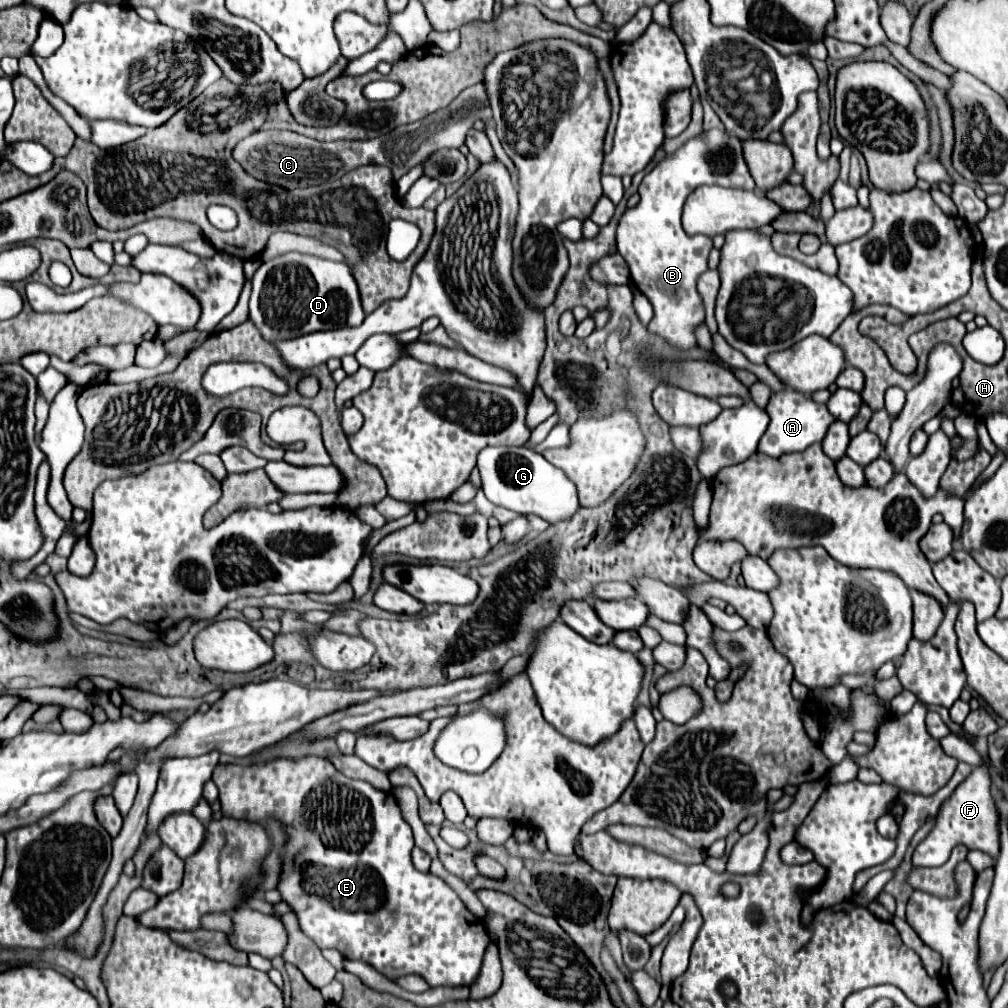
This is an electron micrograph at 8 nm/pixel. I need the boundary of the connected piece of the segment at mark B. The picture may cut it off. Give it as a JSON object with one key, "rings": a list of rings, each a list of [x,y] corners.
{"rings":[[[705,130],[687,140],[673,154],[665,156],[665,160],[643,178],[639,186],[639,204],[625,210],[617,226],[617,250],[627,260],[635,286],[649,298],[655,310],[647,330],[679,352],[697,346],[695,330],[705,322],[705,308],[697,290],[697,280],[709,270],[713,240],[705,234],[687,238],[681,226],[681,212],[687,196],[703,184],[755,190],[755,180],[743,158],[741,140],[727,130]]]}

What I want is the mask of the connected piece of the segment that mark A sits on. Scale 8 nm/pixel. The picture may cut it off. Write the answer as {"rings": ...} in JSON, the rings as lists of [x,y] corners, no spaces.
{"rings":[[[785,388],[771,396],[767,404],[767,414],[771,418],[767,432],[759,440],[759,452],[767,454],[771,458],[779,458],[789,452],[803,452],[815,442],[821,442],[829,430],[829,426],[835,422],[835,416],[827,410],[827,404],[817,404],[811,400],[809,394],[797,392],[793,388]]]}

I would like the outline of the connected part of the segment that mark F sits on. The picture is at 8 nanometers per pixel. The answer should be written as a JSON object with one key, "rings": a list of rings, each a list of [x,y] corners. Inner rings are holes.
{"rings":[[[983,754],[984,763],[977,766],[971,776],[959,788],[951,794],[947,802],[943,802],[943,808],[937,814],[935,828],[927,834],[927,838],[915,848],[913,852],[913,866],[925,866],[925,854],[937,862],[943,864],[945,858],[949,858],[949,852],[953,844],[965,844],[969,850],[981,850],[989,856],[997,858],[999,854],[999,828],[995,824],[995,802],[991,798],[991,777],[989,774],[989,759]]]}

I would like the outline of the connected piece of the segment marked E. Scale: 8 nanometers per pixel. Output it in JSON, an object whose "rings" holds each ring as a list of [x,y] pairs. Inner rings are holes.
{"rings":[[[315,756],[295,760],[295,762],[281,758],[281,760],[273,760],[273,762],[259,764],[259,766],[247,766],[247,768],[241,768],[237,764],[217,766],[213,772],[213,782],[219,788],[219,802],[221,802],[223,816],[239,818],[239,820],[247,818],[247,820],[259,820],[259,822],[267,820],[269,816],[275,816],[275,818],[283,820],[283,824],[287,826],[289,844],[283,854],[283,874],[281,874],[279,892],[281,892],[283,900],[295,910],[303,932],[307,932],[307,936],[311,936],[311,940],[319,948],[337,948],[345,958],[367,962],[373,968],[377,968],[381,974],[385,974],[387,978],[419,974],[433,988],[435,986],[471,986],[479,978],[483,956],[491,942],[489,934],[487,934],[483,922],[467,910],[467,906],[461,902],[461,898],[441,878],[437,878],[433,874],[423,874],[413,866],[413,862],[411,862],[411,850],[415,846],[413,832],[411,832],[411,826],[403,820],[399,804],[391,792],[381,792],[363,780],[351,780],[351,778],[343,776],[339,770],[335,770],[335,766],[329,760],[315,758]]]}

